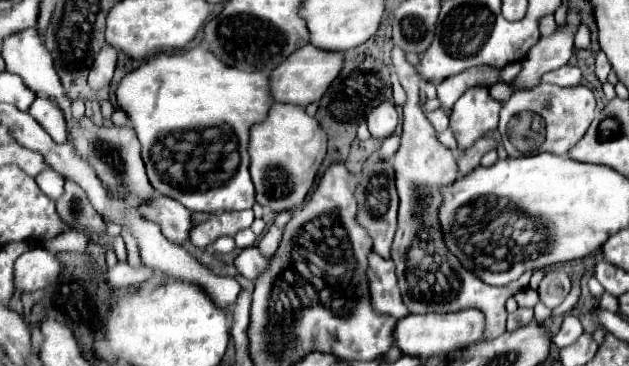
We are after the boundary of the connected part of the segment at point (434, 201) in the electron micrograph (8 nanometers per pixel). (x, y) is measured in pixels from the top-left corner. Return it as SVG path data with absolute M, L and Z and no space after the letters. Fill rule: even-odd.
M392 47L392 65L394 71L400 79L400 85L404 87L408 101L404 105L404 133L400 137L400 147L394 155L394 171L396 171L396 189L398 189L398 197L400 197L400 211L398 211L398 231L394 237L394 245L392 245L392 259L396 263L396 277L398 277L398 285L400 285L400 293L402 299L406 303L406 307L412 313L450 313L450 311L460 311L460 309L480 309L486 317L488 317L488 331L486 331L486 339L494 339L498 335L502 335L506 331L506 299L512 297L518 289L526 287L532 273L526 271L520 281L508 283L504 287L492 287L486 285L484 281L476 279L476 275L472 275L470 271L466 271L464 267L460 267L460 261L454 259L454 255L448 251L448 247L444 245L444 233L438 221L438 209L440 209L440 187L446 187L448 183L458 179L458 171L456 171L456 159L454 153L450 149L446 149L442 143L438 143L436 139L436 131L432 129L432 125L428 123L426 115L422 113L420 107L420 75L416 75L416 67L410 65L406 61L406 55L400 47Z

